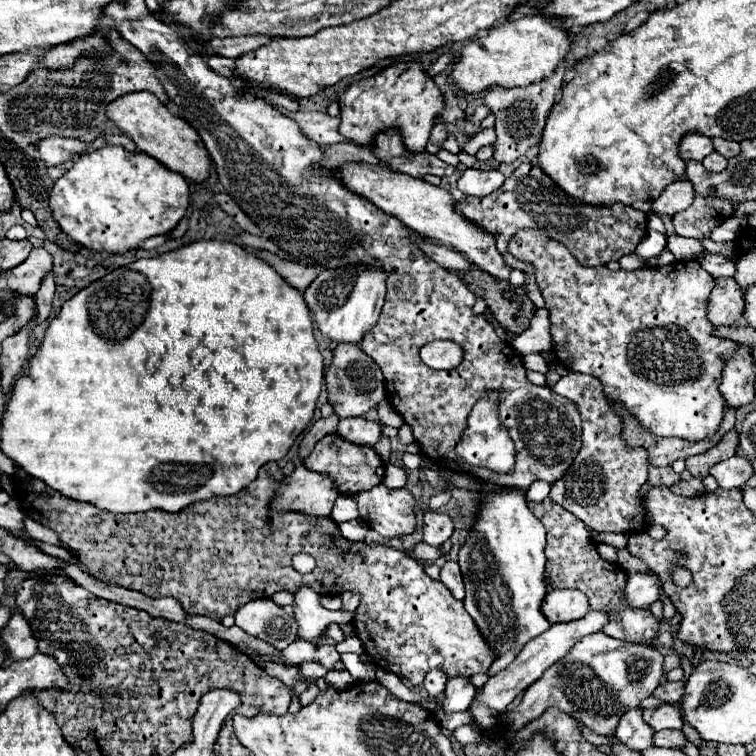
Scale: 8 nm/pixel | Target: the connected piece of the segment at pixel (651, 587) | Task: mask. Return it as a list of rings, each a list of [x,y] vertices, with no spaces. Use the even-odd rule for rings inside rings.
[[[647,570],[647,572],[637,572],[637,574],[629,574],[627,578],[627,588],[625,588],[625,600],[635,606],[635,608],[643,608],[653,604],[661,594],[661,580],[659,576],[655,576],[655,572]]]

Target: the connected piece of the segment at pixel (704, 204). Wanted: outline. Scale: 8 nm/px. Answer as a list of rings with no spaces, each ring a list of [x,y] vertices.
[[[695,194],[693,204],[673,216],[673,226],[679,236],[705,240],[711,236],[711,230],[731,218],[733,212],[735,208],[731,200]]]

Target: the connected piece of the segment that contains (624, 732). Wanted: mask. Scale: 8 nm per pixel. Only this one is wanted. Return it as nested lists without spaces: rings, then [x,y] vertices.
[[[633,708],[633,712],[625,712],[625,716],[621,716],[615,736],[637,752],[653,746],[653,728],[649,728],[649,724],[641,718],[641,708]]]

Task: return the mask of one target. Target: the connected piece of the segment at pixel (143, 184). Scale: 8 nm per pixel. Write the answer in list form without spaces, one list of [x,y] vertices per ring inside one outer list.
[[[105,146],[101,150],[83,154],[73,168],[55,182],[49,204],[53,208],[55,222],[75,242],[99,252],[127,252],[151,236],[171,232],[179,224],[189,206],[189,186],[181,174],[167,170],[149,154],[131,154],[121,146]]]

